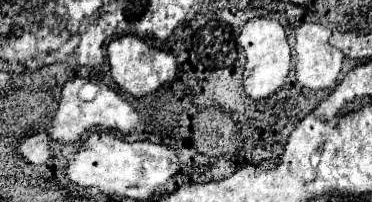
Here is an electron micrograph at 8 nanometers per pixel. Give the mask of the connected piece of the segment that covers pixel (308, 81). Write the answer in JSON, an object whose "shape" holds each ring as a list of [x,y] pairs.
{"shape":[[[302,23],[296,29],[296,79],[306,89],[328,89],[336,83],[344,53],[334,49],[328,39],[332,31],[318,23]]]}

